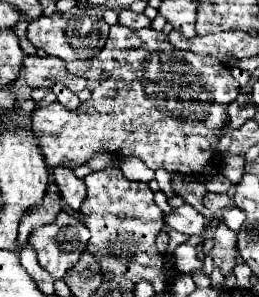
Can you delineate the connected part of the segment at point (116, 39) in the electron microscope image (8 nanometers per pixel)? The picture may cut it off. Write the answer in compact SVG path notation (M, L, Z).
M110 26L106 46L96 58L78 60L66 64L68 72L88 80L88 90L92 98L82 102L76 110L68 110L62 104L50 104L48 108L38 108L32 116L34 132L40 134L40 146L44 160L50 168L66 166L76 168L84 164L94 152L108 150L120 156L136 156L148 168L164 168L168 172L198 174L204 166L212 164L212 148L218 144L220 128L228 118L226 106L236 100L240 86L228 72L228 68L210 56L198 56L192 52L176 50L168 42L166 34L152 28L130 30L126 26Z

